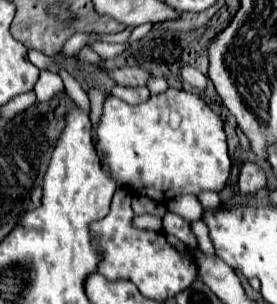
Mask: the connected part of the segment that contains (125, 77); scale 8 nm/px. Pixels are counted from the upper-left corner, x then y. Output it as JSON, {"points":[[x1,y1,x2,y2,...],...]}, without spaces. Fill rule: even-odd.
{"points":[[123,67,123,69,115,69,109,73,119,85,129,85,129,87,137,87,137,85,147,85,151,79,149,71,143,71,141,67]]}

